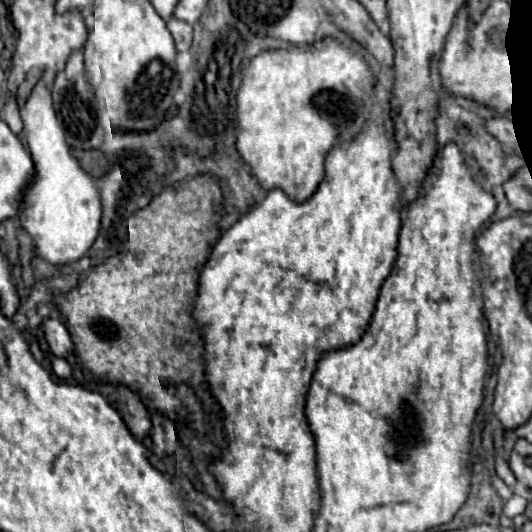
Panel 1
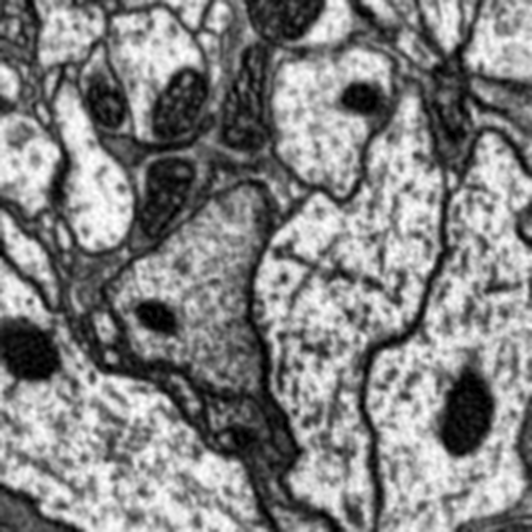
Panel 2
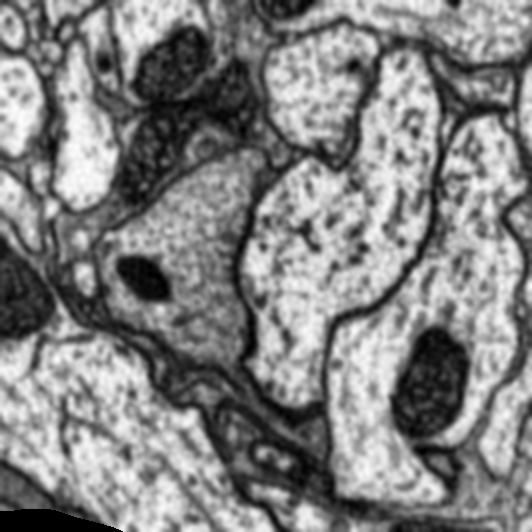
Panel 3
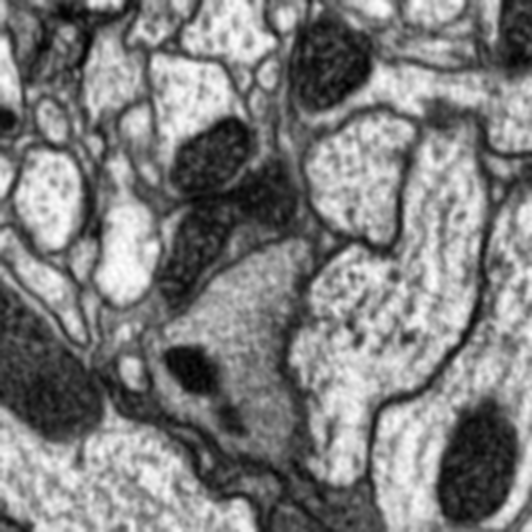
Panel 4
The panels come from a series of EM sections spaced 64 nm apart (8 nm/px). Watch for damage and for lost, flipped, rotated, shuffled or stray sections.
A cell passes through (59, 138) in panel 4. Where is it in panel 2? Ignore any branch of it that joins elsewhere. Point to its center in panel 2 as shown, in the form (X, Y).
(5, 78)

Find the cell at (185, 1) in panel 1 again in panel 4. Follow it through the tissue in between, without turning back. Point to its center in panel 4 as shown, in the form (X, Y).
(268, 74)

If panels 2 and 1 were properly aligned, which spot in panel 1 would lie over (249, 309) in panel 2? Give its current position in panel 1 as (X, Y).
(199, 302)

